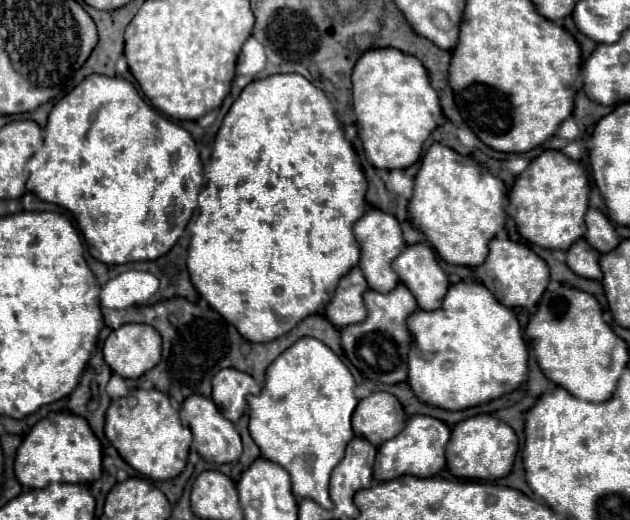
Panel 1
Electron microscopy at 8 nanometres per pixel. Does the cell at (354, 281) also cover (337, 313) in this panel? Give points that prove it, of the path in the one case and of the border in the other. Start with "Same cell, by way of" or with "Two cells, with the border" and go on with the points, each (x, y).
Same cell, by way of (362, 282), (358, 288), (338, 301)

